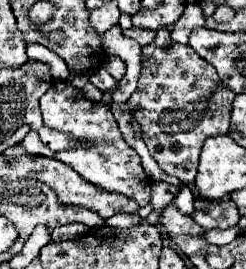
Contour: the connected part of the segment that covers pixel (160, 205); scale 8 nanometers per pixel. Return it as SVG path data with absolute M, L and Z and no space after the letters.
M152 183L152 213L144 219L148 225L158 225L160 223L160 215L162 211L172 205L172 201L176 199L180 187L178 185L170 185L170 183Z

